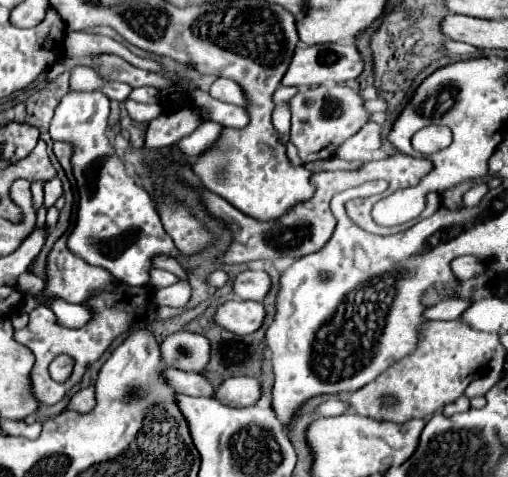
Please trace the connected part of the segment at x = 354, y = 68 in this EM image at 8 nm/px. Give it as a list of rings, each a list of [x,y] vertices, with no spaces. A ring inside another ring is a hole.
[[[358,32],[354,36],[352,42],[348,40],[338,40],[338,42],[326,42],[326,44],[312,44],[312,46],[306,46],[306,44],[300,44],[300,36],[297,46],[294,50],[294,56],[292,56],[292,62],[282,78],[282,84],[284,86],[320,86],[322,82],[326,80],[332,80],[332,82],[348,82],[348,80],[354,80],[360,76],[362,72],[362,58],[358,54],[355,46],[355,38],[360,34]]]

